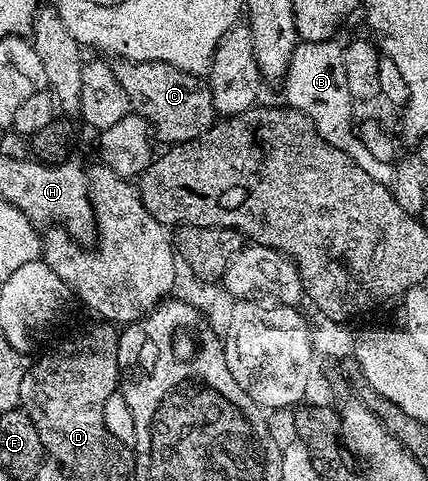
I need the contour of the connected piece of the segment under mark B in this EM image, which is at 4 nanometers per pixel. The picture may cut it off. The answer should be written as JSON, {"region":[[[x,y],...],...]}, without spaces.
{"region":[[[336,39],[329,41],[298,41],[290,58],[290,66],[283,78],[286,103],[310,118],[317,132],[326,143],[344,152],[359,168],[364,169],[379,184],[390,186],[396,176],[396,165],[383,162],[366,150],[353,120],[355,99],[349,92],[349,82],[345,75],[342,43]]]}

